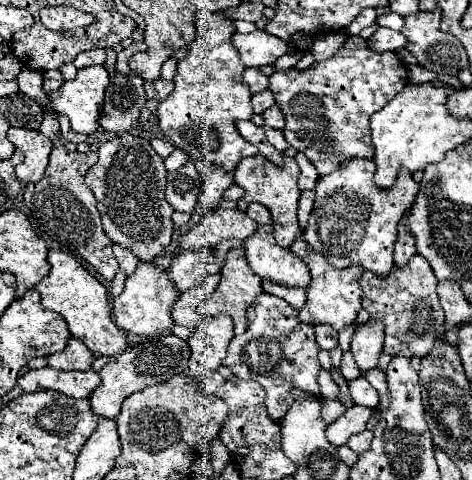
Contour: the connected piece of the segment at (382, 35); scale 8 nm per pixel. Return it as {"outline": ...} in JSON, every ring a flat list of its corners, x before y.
{"outline":[[379,27,371,39,369,39,369,47,377,53,383,53,383,51,399,51,407,45,405,41,405,35,401,31,393,31,393,29,387,29,387,27]]}

